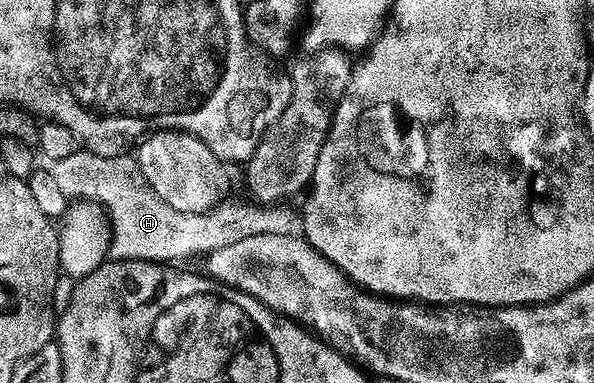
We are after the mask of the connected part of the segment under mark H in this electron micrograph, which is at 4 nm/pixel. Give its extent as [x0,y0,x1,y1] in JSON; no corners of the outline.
[52,151,302,263]

